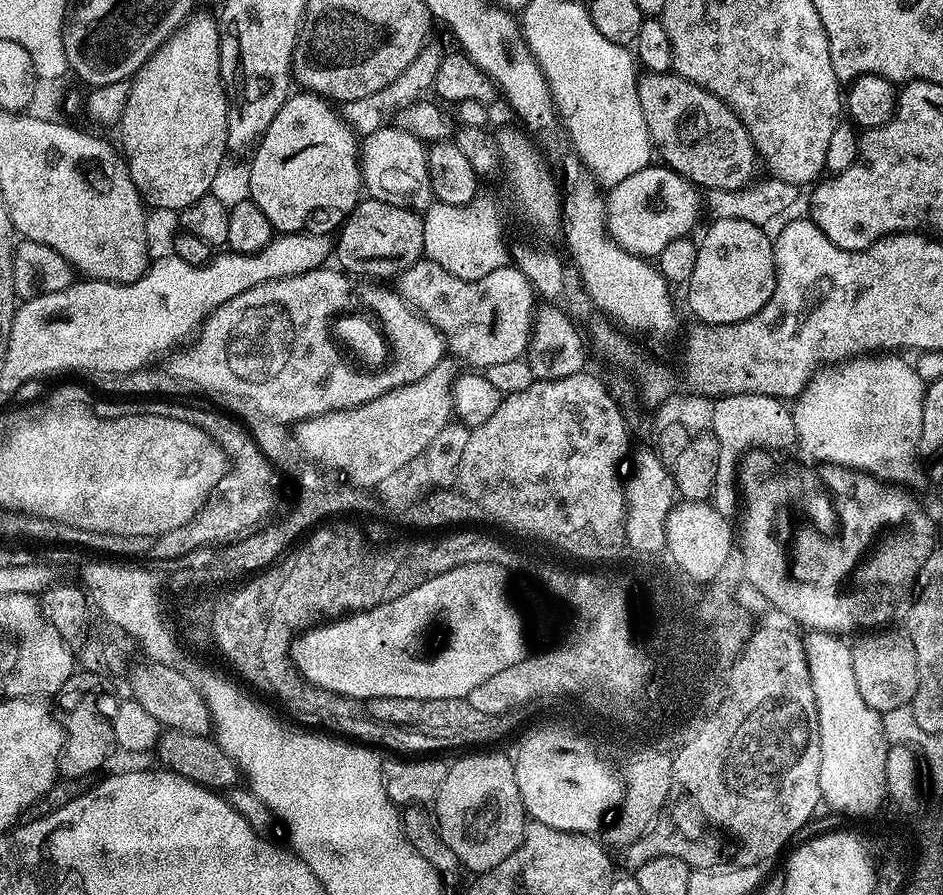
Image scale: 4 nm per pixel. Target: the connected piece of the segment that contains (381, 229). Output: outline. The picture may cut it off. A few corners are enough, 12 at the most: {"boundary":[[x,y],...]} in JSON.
{"boundary":[[364,198],[334,260],[353,277],[396,278],[424,256],[424,218]]}

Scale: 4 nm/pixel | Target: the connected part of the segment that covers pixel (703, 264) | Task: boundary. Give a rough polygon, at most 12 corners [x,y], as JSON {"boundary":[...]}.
{"boundary":[[740,218],[699,237],[688,308],[737,324],[770,302],[773,237]]}

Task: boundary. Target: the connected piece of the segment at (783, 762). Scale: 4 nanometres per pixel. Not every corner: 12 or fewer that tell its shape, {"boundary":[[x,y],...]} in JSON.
{"boundary":[[756,628],[622,849],[756,868],[821,807],[801,633]]}

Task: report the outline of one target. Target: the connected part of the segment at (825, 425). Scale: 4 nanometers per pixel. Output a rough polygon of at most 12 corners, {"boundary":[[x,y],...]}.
{"boundary":[[896,354],[827,367],[791,410],[805,461],[916,476],[923,380]]}

